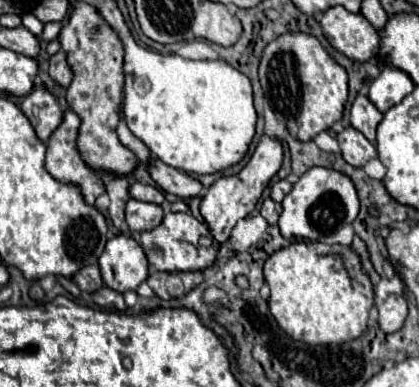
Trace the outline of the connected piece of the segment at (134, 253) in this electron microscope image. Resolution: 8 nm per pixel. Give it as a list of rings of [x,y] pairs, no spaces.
[[[114,236],[100,256],[100,274],[104,284],[116,292],[136,290],[148,276],[148,260],[142,246],[132,236]]]

